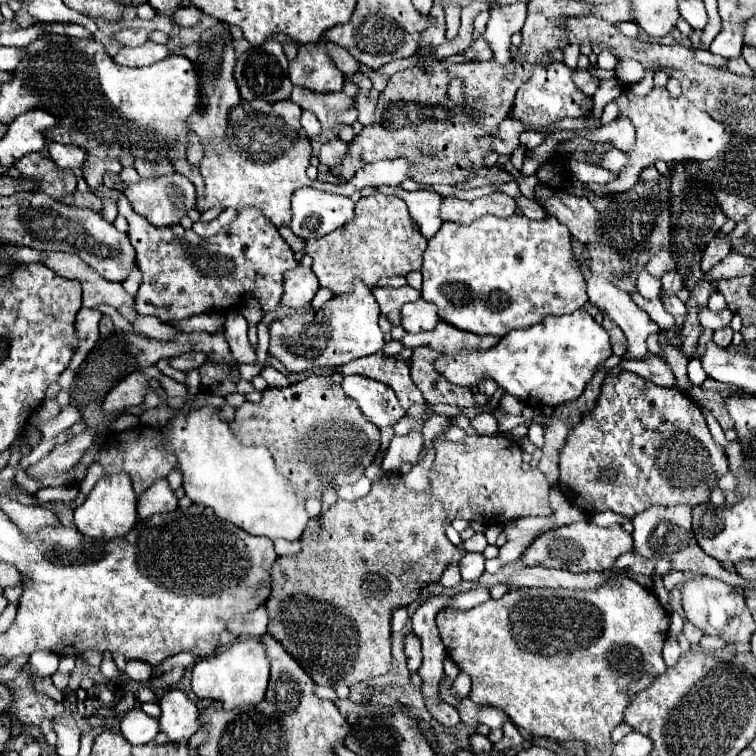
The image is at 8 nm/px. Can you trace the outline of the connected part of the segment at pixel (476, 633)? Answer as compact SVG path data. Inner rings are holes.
M631 578L597 590L509 590L501 600L487 600L471 610L443 608L437 614L437 628L449 658L471 678L469 698L475 704L497 706L525 732L559 742L579 740L597 748L613 744L611 732L623 722L623 712L633 700L629 686L641 676L659 676L667 670L661 650L669 614L653 592Z

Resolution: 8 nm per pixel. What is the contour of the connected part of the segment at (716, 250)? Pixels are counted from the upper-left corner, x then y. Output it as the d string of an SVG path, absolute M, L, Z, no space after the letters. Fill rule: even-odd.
M715 238L703 252L703 260L701 260L701 270L709 272L715 264L719 264L727 254L731 252L731 248L727 244L723 244L719 238Z

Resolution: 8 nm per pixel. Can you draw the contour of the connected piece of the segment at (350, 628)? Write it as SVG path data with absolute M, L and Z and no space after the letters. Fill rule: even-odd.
M437 434L433 440L433 446L437 450L437 458L433 462L433 468L429 472L431 478L431 494L415 494L411 490L407 490L401 484L399 474L385 474L379 482L373 482L371 492L365 498L359 498L355 502L343 502L339 500L333 508L329 508L327 512L323 512L321 516L321 536L309 536L303 542L303 548L297 556L287 556L287 558L277 558L275 564L271 566L271 580L273 580L273 590L271 596L267 600L267 612L269 612L269 628L267 632L271 632L283 646L285 650L289 650L289 654L293 654L293 658L303 666L303 670L319 684L319 686L335 686L335 684L355 684L367 678L375 678L381 674L389 672L391 666L391 612L399 606L407 606L413 600L417 600L419 596L419 588L429 584L429 582L437 582L445 570L445 566L453 560L459 560L461 554L455 550L455 546L447 540L445 536L445 528L443 528L443 520L449 518L465 518L469 522L479 522L481 524L503 524L509 520L515 520L524 516L549 516L551 508L549 508L549 482L545 480L541 470L531 470L525 472L521 470L521 446L513 440L509 440L507 436L495 434L495 436L475 436L475 444L459 444L459 442L445 442L443 434ZM311 600L319 600L319 602L327 602L331 604L329 608L339 608L341 614L345 614L349 620L333 620L333 610L325 610L327 606L311 606Z

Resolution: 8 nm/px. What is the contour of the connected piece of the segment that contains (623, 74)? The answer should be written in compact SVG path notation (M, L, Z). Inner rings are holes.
M620 60L615 68L616 78L622 84L634 84L645 76L643 66L635 60Z

